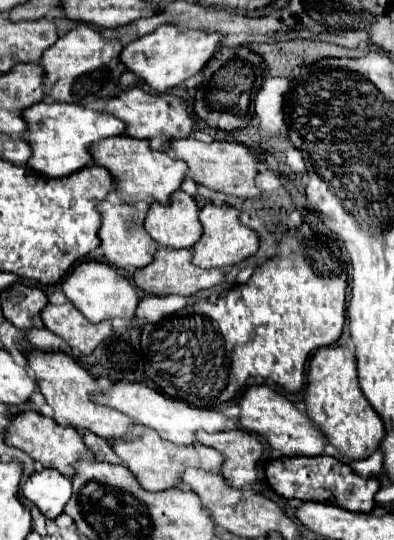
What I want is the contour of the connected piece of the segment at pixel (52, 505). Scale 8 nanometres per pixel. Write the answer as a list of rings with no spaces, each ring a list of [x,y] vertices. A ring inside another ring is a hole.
[[[43,469],[25,481],[23,495],[33,501],[47,519],[57,519],[71,497],[71,479],[57,469]]]

